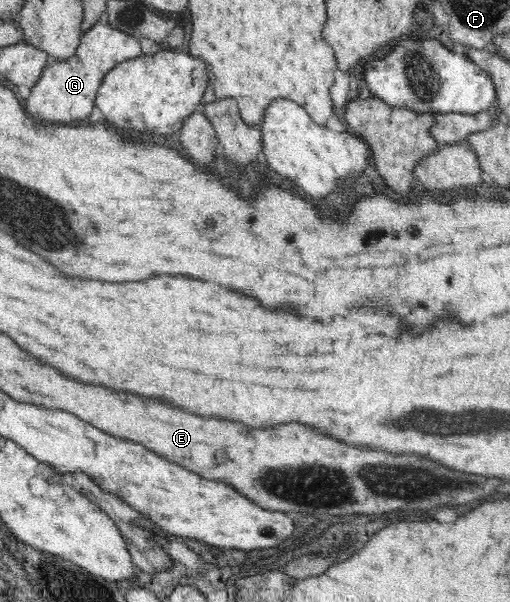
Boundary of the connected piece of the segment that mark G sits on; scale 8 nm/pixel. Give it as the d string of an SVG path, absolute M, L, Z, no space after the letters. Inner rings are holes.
M103 18L82 34L79 47L73 57L66 62L50 60L24 103L25 111L37 122L58 125L89 123L93 107L96 106L96 93L103 78L116 65L134 60L141 55L141 44L137 38L111 28L106 18Z

